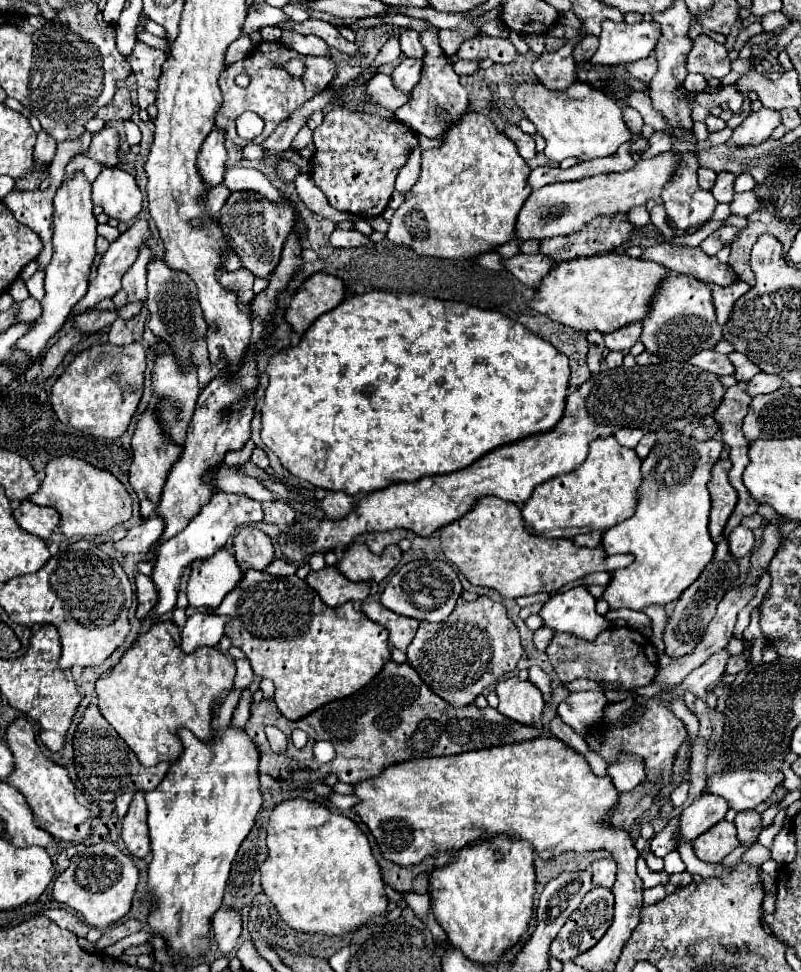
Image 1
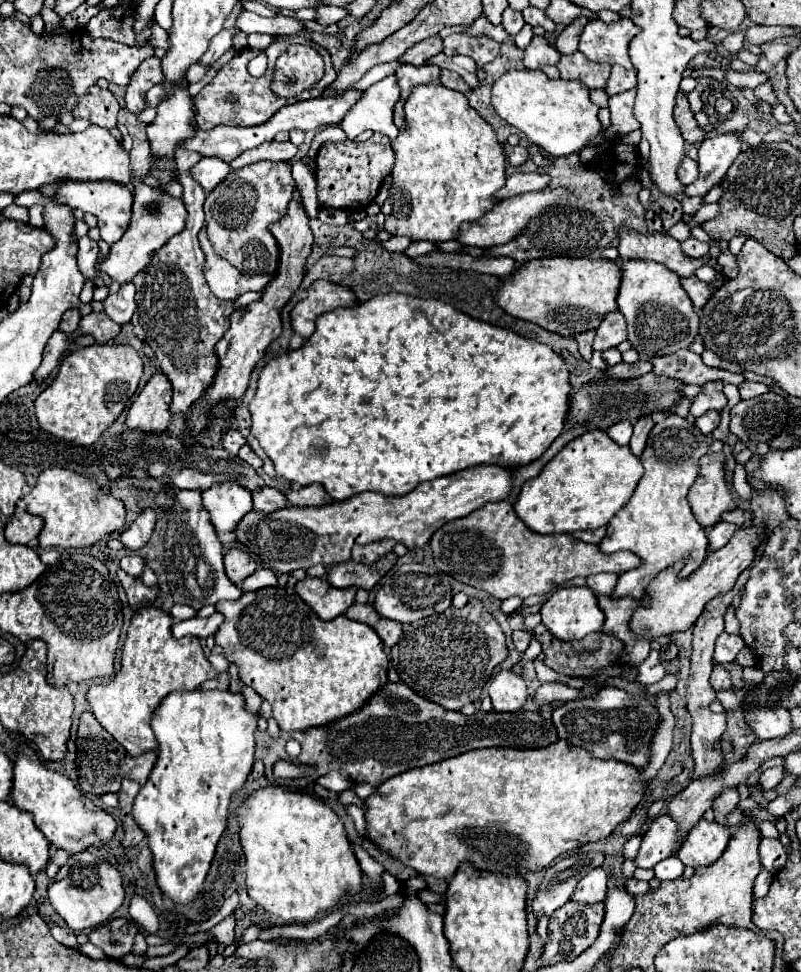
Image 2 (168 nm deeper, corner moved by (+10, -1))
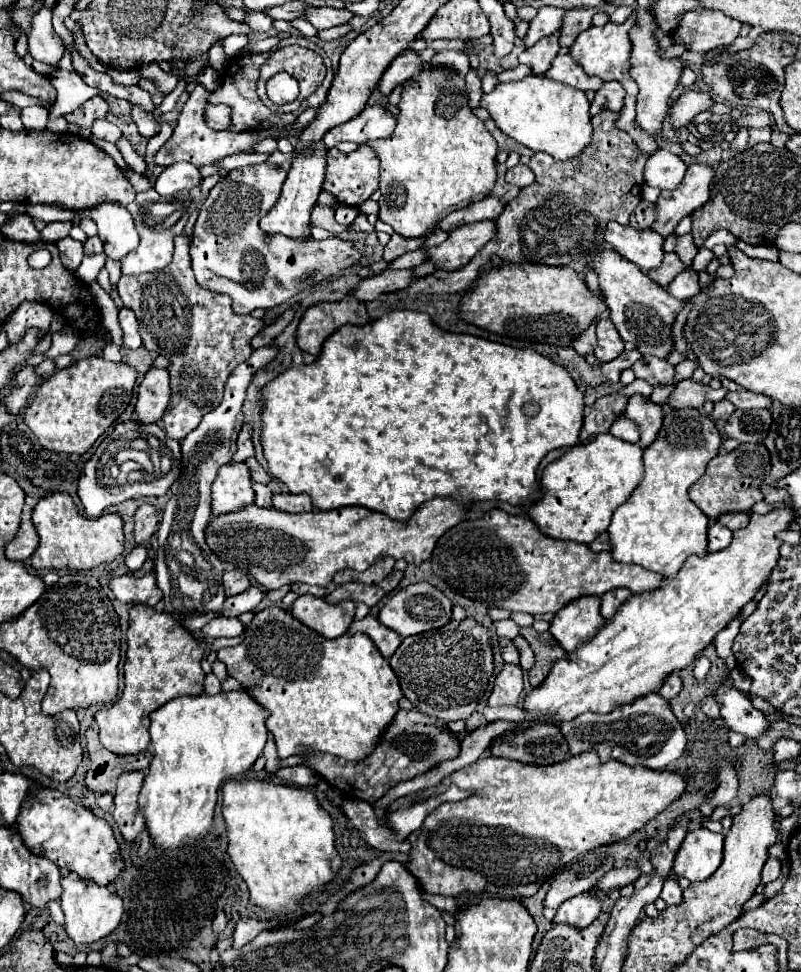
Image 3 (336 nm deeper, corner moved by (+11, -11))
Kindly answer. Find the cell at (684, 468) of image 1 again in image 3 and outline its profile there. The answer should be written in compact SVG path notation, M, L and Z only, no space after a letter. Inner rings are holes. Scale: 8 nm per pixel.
M677 409L663 419L657 439L643 451L645 477L627 503L615 509L609 525L611 555L615 561L633 561L673 579L687 557L707 555L709 519L689 499L689 487L705 473L707 463L719 453L721 435L707 413Z

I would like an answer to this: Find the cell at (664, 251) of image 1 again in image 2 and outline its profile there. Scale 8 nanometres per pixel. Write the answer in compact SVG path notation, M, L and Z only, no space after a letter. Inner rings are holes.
M628 227L618 231L618 253L624 261L628 259L650 259L656 261L676 275L694 275L694 271L704 265L702 259L690 259L682 255L680 241L666 233L638 233Z

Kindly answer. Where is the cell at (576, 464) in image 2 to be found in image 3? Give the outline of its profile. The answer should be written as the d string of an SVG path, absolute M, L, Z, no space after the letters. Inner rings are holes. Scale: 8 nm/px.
M597 435L563 457L553 461L541 479L541 497L529 507L529 519L543 535L553 539L569 539L577 543L591 543L597 535L607 531L613 511L623 505L643 479L643 459L637 445L615 439L613 435Z

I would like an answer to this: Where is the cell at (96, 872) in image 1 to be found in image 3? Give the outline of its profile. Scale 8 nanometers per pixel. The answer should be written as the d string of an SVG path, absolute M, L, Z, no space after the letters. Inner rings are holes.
M77 873L65 875L61 879L61 885L63 885L63 893L61 893L59 905L65 913L65 931L75 941L75 945L99 941L101 937L109 935L121 923L123 901L117 893L111 893L111 891L103 893L101 885L97 885L95 881L85 881L77 877Z

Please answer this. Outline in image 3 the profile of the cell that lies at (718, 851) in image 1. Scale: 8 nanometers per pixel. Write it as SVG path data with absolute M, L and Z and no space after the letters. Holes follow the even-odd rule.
M699 827L699 829L687 833L687 837L675 857L673 873L677 877L685 877L689 881L705 881L717 871L717 867L721 865L721 859L723 859L723 833L711 833L709 829Z

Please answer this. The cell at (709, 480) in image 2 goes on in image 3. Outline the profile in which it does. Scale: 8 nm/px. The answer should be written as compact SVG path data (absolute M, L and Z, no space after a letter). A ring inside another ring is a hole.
M743 443L735 451L731 451L731 453L719 453L717 457L713 457L709 461L705 475L699 477L699 481L693 483L693 487L689 489L689 499L693 499L693 503L697 503L699 509L711 521L715 521L717 517L721 517L721 513L727 513L727 511L749 513L751 507L757 501L763 499L763 495L759 491L759 485L767 477L769 469L771 469L769 453L767 453L767 449L763 445Z

